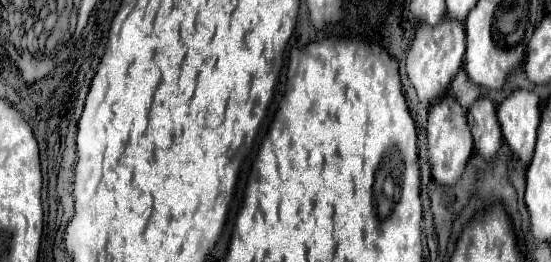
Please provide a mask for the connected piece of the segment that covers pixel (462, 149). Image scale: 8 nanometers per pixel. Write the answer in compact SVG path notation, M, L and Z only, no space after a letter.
M445 96L435 106L431 106L427 122L427 160L431 164L433 182L439 186L455 184L461 178L471 154L473 154L473 138L467 124L465 108L461 108L453 96Z

